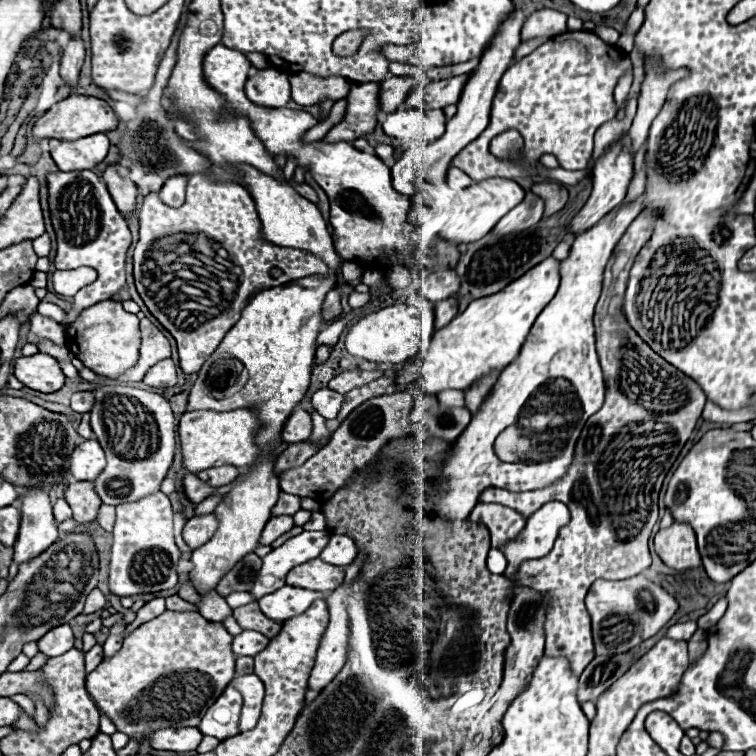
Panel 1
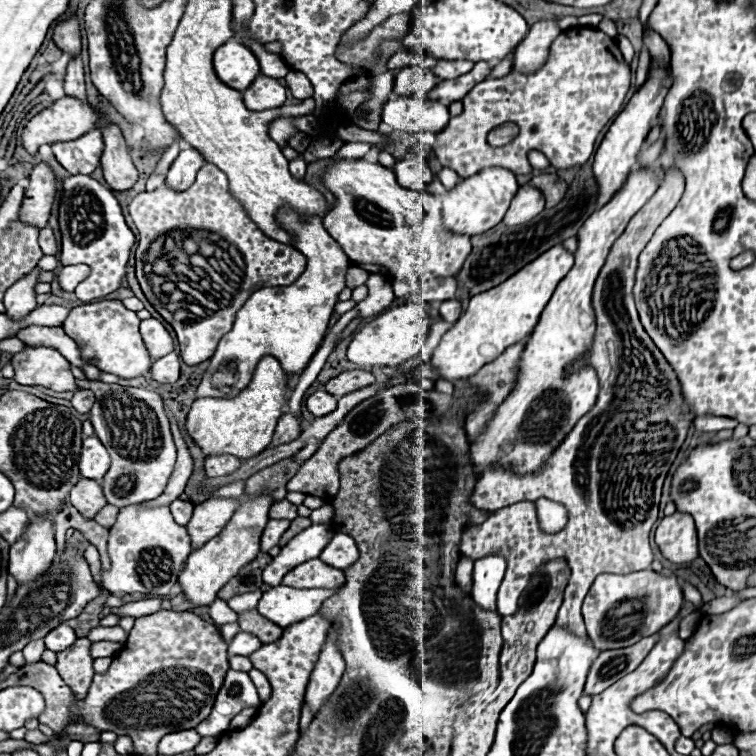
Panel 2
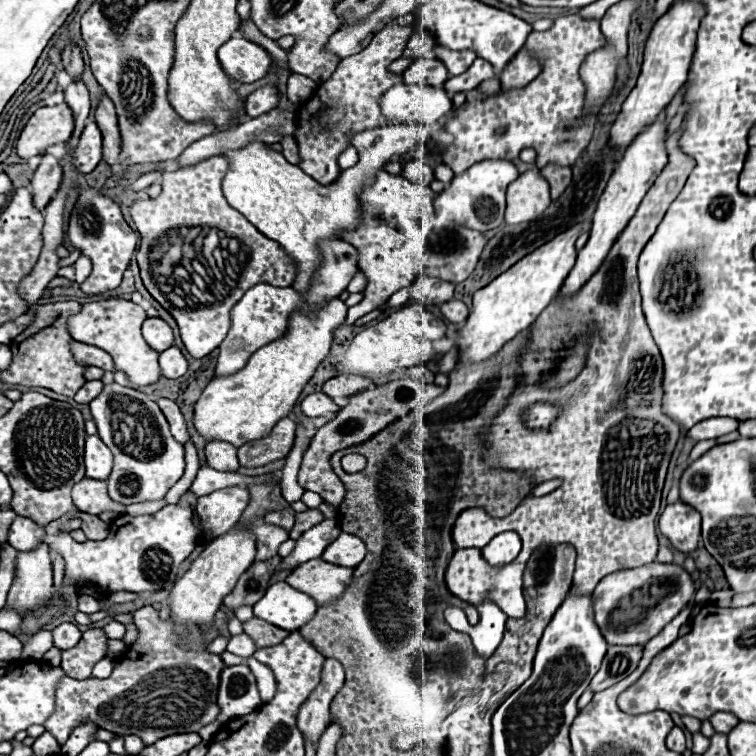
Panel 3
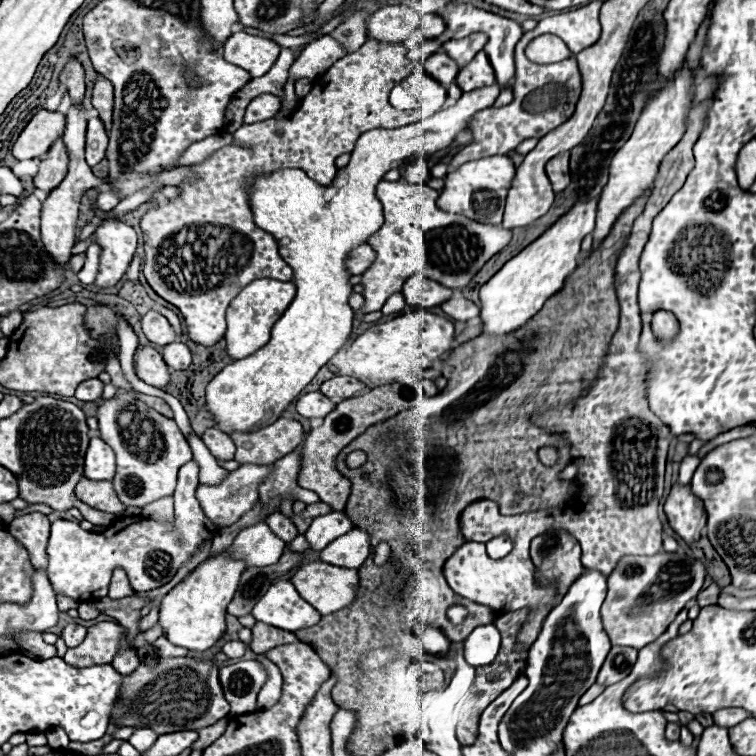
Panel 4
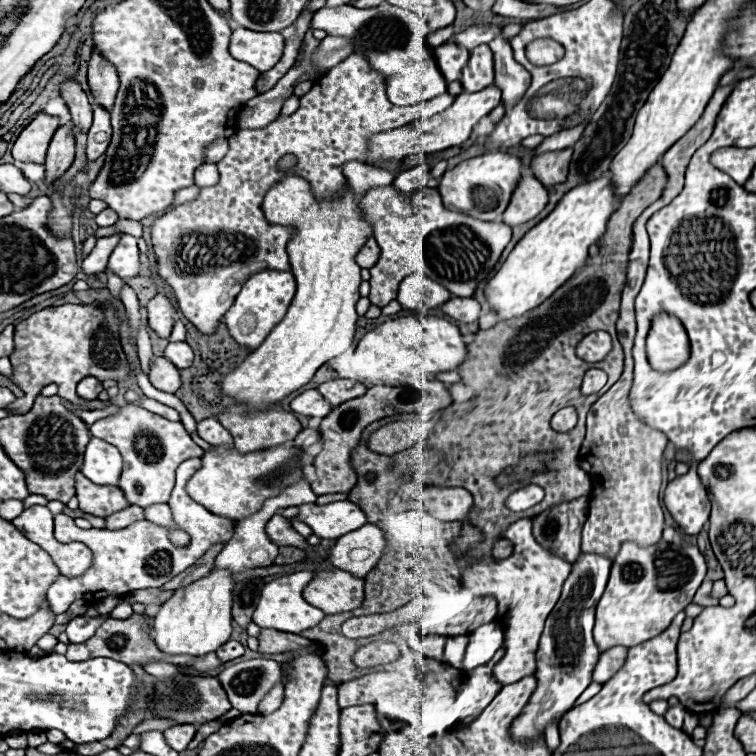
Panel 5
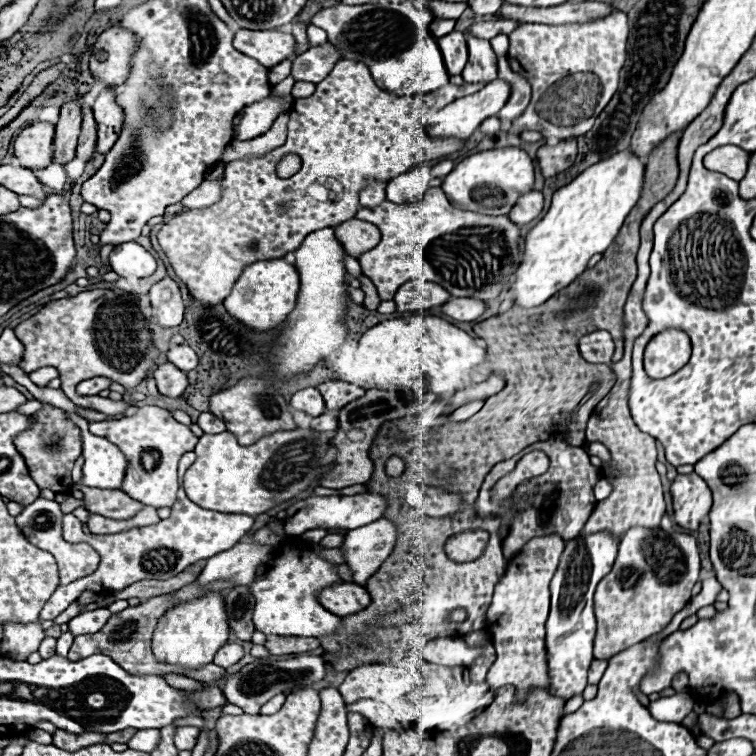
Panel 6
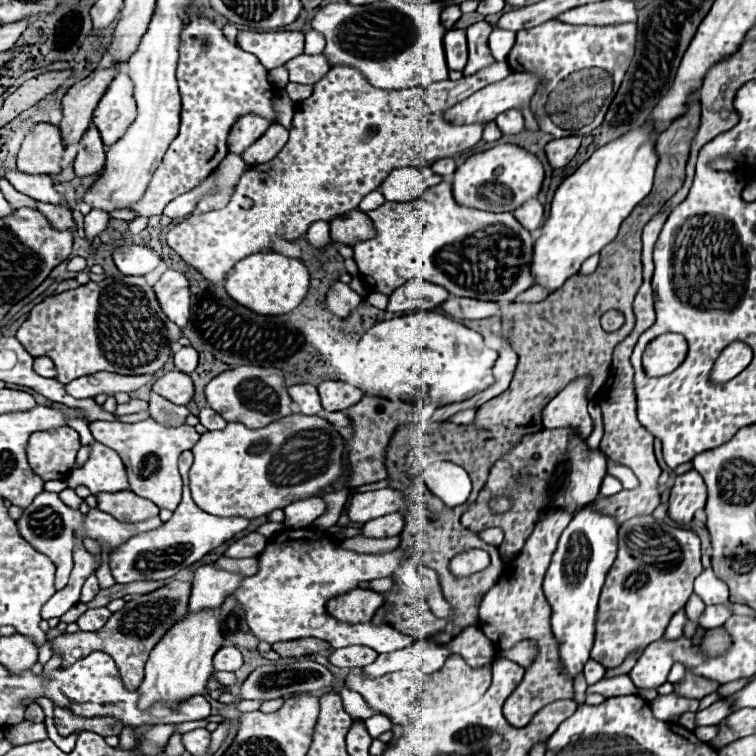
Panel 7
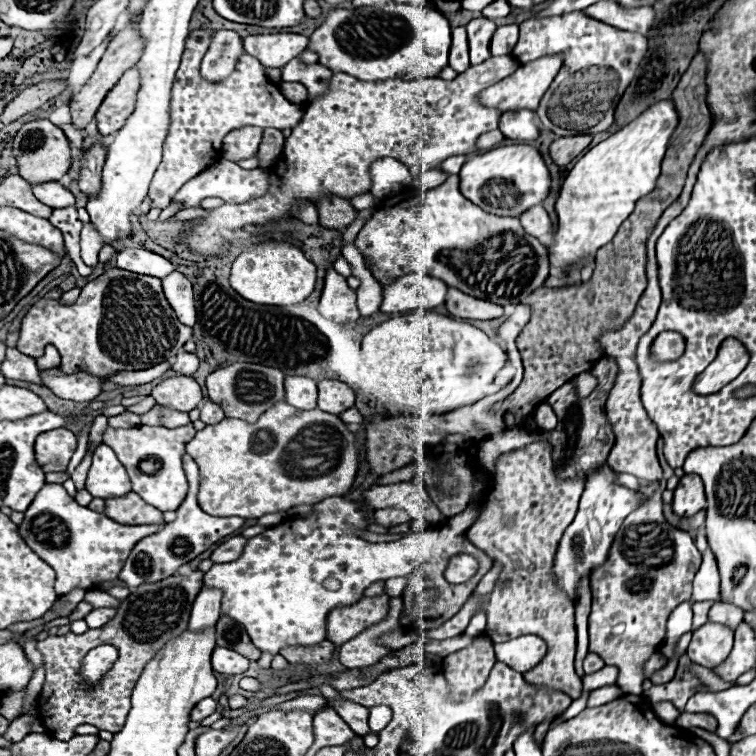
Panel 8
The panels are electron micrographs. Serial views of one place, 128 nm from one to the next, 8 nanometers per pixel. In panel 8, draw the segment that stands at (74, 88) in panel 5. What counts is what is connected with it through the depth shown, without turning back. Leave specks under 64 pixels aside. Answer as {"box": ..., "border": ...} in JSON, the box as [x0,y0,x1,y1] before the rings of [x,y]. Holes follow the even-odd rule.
{"box":[80,144,106,196],"border":[[[94,144],[92,148],[88,148],[80,160],[80,190],[86,196],[98,194],[100,190],[100,178],[102,178],[102,166],[106,160],[106,148],[100,144]]]}

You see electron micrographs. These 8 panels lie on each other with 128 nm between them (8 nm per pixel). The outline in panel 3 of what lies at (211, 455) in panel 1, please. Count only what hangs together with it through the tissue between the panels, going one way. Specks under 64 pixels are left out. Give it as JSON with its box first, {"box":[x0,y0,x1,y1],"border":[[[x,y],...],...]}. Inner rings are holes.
{"box":[194,298,348,448],"border":[[[334,298],[318,308],[316,316],[294,314],[290,330],[280,340],[260,348],[240,372],[212,380],[194,404],[194,426],[200,436],[210,440],[226,440],[236,448],[250,440],[262,440],[274,424],[288,416],[298,400],[304,384],[314,376],[318,364],[328,356],[334,330],[346,320],[348,306]]]}

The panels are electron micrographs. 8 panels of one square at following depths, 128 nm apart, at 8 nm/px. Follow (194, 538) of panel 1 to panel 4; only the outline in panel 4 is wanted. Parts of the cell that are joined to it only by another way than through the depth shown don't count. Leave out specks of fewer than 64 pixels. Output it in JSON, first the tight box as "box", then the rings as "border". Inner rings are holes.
{"box":[196,464,270,526],"border":[[[242,464],[238,470],[230,472],[218,486],[198,486],[196,498],[200,500],[200,506],[204,514],[218,526],[230,526],[234,524],[242,514],[246,514],[258,500],[258,484],[262,478],[270,474],[270,466],[256,466],[256,464]]]}

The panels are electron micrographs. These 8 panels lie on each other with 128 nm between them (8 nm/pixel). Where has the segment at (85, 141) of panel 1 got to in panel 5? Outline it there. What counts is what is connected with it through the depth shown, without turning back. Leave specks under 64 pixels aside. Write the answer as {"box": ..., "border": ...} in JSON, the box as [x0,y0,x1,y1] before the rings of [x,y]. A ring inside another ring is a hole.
{"box":[86,106,112,160],"border":[[[98,106],[94,110],[94,122],[88,130],[88,148],[86,148],[88,160],[96,160],[106,152],[106,148],[110,144],[110,134],[112,134],[110,112],[104,110],[102,106]]]}

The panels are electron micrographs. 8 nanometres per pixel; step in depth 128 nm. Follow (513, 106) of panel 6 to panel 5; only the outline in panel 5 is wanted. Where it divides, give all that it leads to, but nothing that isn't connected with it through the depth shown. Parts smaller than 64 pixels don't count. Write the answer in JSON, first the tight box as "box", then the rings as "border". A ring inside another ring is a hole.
{"box":[490,30,530,108],"border":[[[502,30],[490,42],[490,50],[494,54],[494,68],[496,68],[494,86],[502,90],[502,102],[506,104],[506,108],[512,108],[526,92],[530,84],[530,74],[514,60],[510,40],[504,38]]]}

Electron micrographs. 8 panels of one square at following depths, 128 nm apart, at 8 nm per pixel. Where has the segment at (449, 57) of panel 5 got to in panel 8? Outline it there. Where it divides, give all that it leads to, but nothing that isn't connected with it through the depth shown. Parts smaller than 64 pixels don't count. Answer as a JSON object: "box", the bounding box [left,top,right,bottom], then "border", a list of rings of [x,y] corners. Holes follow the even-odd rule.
{"box":[450,26,470,72],"border":[[[458,26],[452,30],[452,46],[450,46],[450,68],[456,72],[464,72],[470,66],[468,60],[468,40],[466,40],[466,28]]]}

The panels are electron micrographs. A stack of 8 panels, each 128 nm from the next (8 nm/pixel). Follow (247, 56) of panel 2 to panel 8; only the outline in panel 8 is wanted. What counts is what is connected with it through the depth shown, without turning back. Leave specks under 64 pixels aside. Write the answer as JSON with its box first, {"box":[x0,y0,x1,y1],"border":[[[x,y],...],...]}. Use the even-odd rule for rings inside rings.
{"box":[244,33,310,68],"border":[[[297,33],[254,34],[254,36],[244,38],[244,50],[246,50],[246,54],[258,58],[260,64],[266,68],[282,68],[292,58],[298,58],[304,52],[304,48],[308,46],[308,42],[310,40],[306,36]]]}

